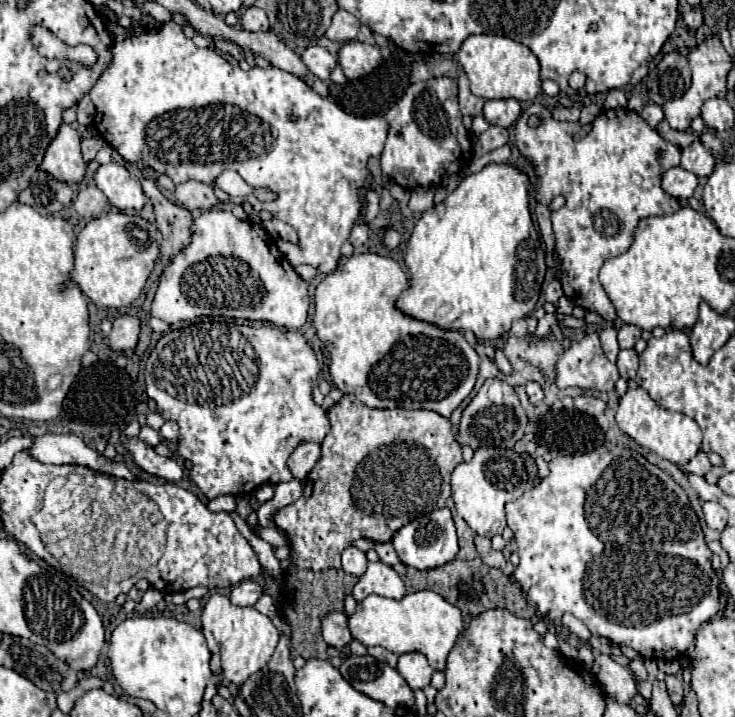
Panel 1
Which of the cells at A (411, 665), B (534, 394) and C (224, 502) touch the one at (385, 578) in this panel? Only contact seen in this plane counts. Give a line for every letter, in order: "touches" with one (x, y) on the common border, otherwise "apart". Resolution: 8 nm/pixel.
A: apart
B: apart
C: apart

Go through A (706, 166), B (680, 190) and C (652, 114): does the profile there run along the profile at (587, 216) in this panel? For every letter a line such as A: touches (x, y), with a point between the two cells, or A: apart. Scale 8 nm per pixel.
A: touches (680, 156)
B: touches (665, 190)
C: touches (647, 122)

